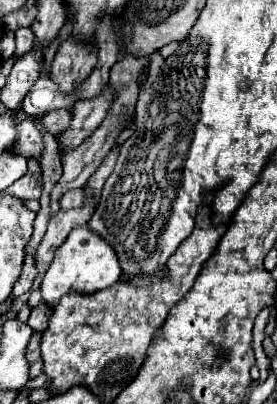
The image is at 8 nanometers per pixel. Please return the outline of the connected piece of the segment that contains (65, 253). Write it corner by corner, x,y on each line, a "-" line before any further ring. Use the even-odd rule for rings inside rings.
87,224
75,228
65,244
61,244
55,252
53,262
49,264
49,270
43,276
41,282
41,298
49,308
55,308
59,298
65,294
95,294
99,290
105,290
113,286
121,276
121,268
115,256
115,250
109,248
103,238
93,234

